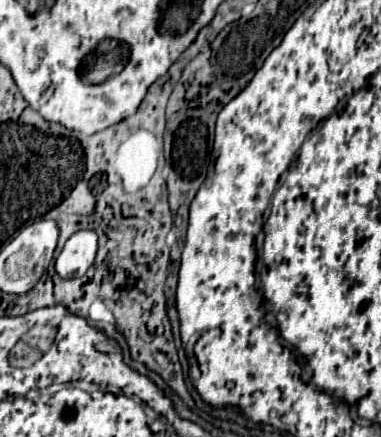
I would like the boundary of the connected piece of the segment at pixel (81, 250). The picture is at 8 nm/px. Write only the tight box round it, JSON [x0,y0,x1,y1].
[55,230,97,278]

